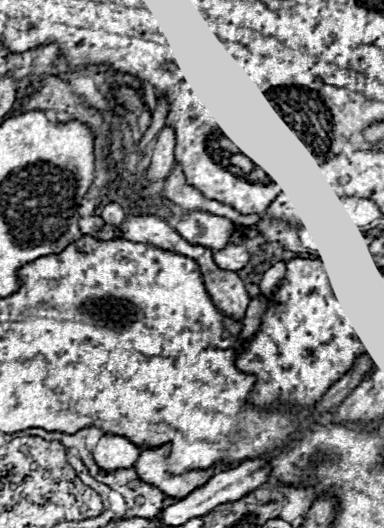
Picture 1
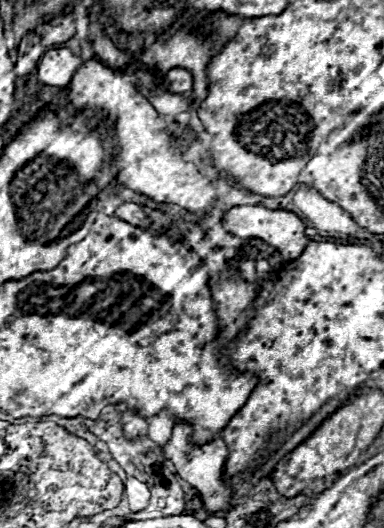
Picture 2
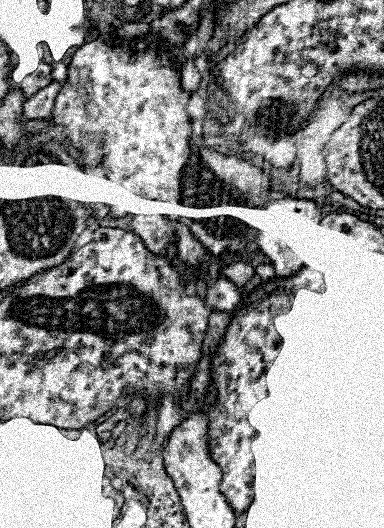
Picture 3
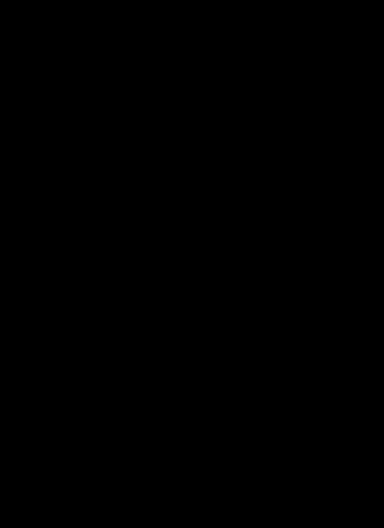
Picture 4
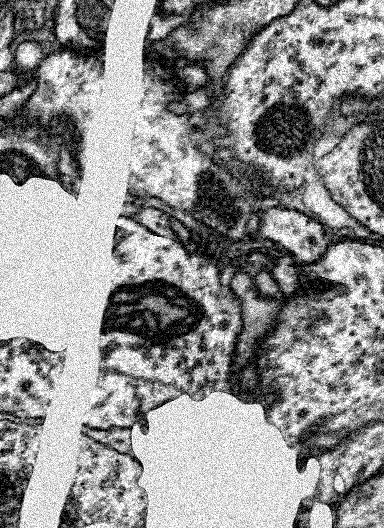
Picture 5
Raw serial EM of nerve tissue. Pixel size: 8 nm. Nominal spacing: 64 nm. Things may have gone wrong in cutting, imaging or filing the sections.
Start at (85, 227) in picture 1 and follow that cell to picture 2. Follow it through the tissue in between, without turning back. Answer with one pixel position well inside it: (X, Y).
(131, 212)

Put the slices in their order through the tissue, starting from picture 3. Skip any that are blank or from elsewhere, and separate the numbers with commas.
3, 5, 2, 1

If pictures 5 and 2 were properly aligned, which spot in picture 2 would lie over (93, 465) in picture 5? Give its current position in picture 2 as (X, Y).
(57, 454)

